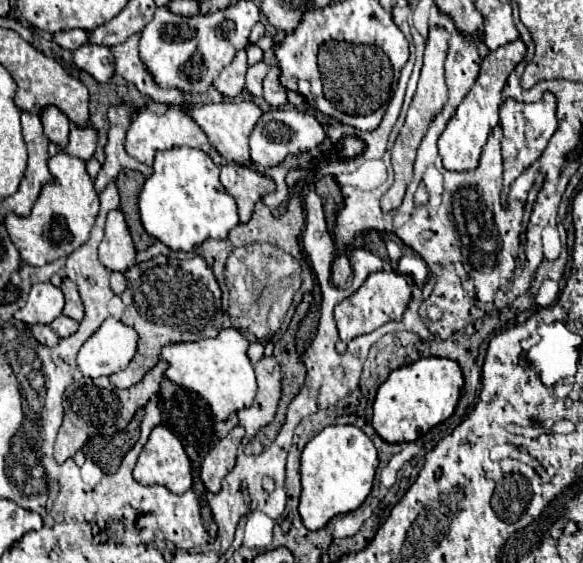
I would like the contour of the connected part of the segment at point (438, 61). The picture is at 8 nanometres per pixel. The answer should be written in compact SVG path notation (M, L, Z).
M431 26L429 28L429 36L427 36L427 42L425 42L425 60L423 60L423 68L421 68L417 92L415 92L413 102L409 106L405 124L399 130L399 136L397 136L397 140L393 144L393 150L391 150L391 164L393 164L393 170L395 170L395 182L393 182L393 186L381 198L383 212L395 210L401 204L403 194L407 190L407 184L413 178L413 162L415 162L415 154L417 154L419 142L425 136L425 128L429 128L433 116L437 116L437 112L445 106L447 86L445 86L444 62L445 58L447 58L447 42L449 42L449 38L451 38L451 34L445 28L439 28L439 26Z

